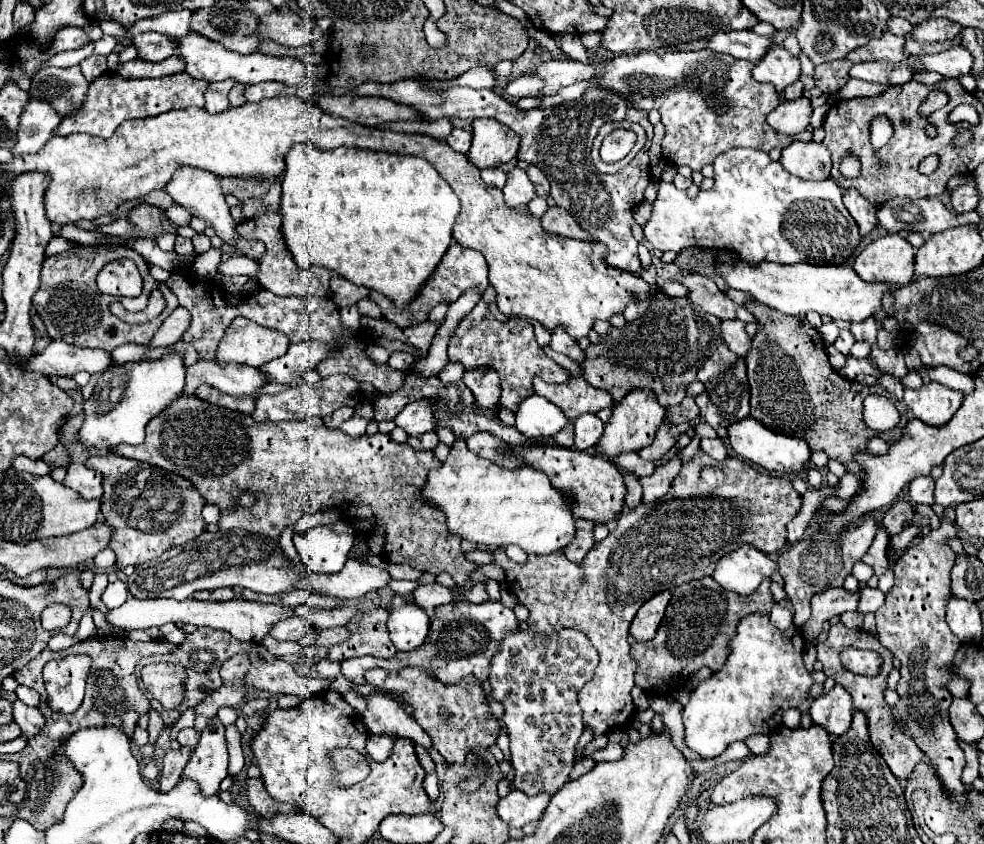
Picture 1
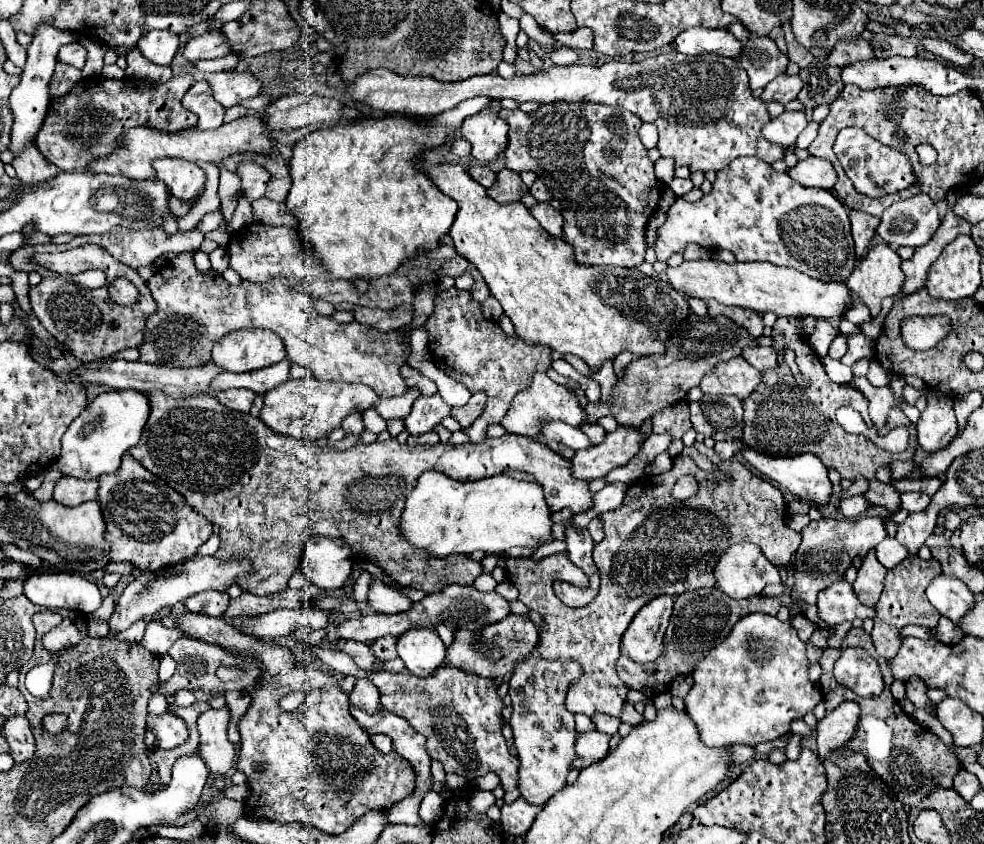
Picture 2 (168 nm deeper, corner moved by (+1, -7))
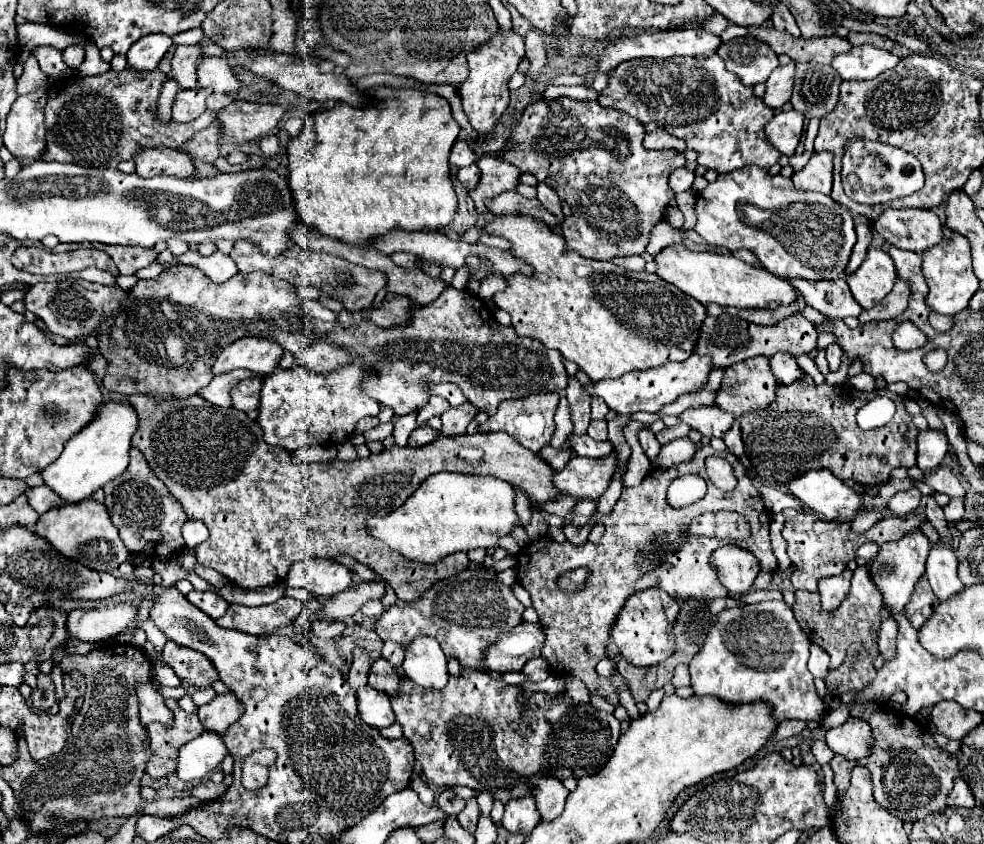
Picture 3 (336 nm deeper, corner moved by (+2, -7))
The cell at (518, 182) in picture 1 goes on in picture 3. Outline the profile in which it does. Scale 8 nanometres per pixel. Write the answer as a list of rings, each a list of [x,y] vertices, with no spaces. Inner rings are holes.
[[[483,156],[477,160],[477,166],[481,170],[481,180],[475,190],[469,192],[469,196],[475,202],[475,208],[481,212],[483,202],[489,198],[495,198],[497,194],[505,190],[513,190],[519,184],[521,170],[517,166],[503,162],[501,158],[493,156]]]

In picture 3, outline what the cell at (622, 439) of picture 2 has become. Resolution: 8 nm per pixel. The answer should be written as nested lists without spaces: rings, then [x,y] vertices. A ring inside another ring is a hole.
[[[615,452],[605,458],[581,458],[573,456],[569,464],[555,474],[553,484],[563,492],[577,498],[599,498],[617,470]]]

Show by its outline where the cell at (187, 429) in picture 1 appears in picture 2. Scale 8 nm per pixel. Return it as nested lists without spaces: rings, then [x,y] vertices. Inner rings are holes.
[[[154,390],[154,392],[148,392],[146,394],[148,400],[150,400],[150,426],[144,428],[142,432],[142,438],[140,442],[130,448],[128,452],[142,464],[146,466],[152,474],[156,474],[158,478],[166,480],[166,484],[170,488],[174,488],[178,494],[182,494],[186,498],[186,502],[192,506],[194,512],[202,514],[210,524],[216,524],[220,528],[218,536],[220,536],[220,548],[218,552],[214,554],[218,560],[226,562],[226,560],[236,560],[236,558],[248,558],[252,562],[252,572],[250,574],[244,574],[244,576],[238,576],[236,578],[236,584],[244,590],[244,592],[250,592],[250,594],[256,594],[256,596],[268,596],[268,594],[276,594],[276,592],[282,592],[288,588],[288,580],[290,576],[294,574],[296,570],[296,562],[302,558],[304,554],[304,548],[306,548],[306,542],[308,538],[312,536],[332,536],[332,538],[344,538],[350,546],[350,550],[354,552],[354,556],[360,556],[362,554],[362,560],[368,560],[372,564],[376,564],[378,568],[382,568],[394,582],[398,582],[400,586],[410,586],[410,588],[416,588],[416,590],[422,590],[424,594],[432,594],[432,592],[438,592],[442,586],[454,582],[454,584],[472,584],[476,580],[476,576],[482,574],[482,566],[478,562],[474,562],[470,556],[464,556],[464,554],[450,554],[446,558],[430,558],[430,554],[422,554],[422,550],[414,550],[406,540],[402,540],[402,534],[398,534],[398,522],[400,522],[400,516],[402,516],[402,510],[404,510],[404,500],[408,498],[408,494],[414,490],[416,486],[416,480],[428,472],[428,470],[438,470],[446,476],[454,476],[456,480],[482,480],[486,476],[498,476],[498,474],[504,474],[508,470],[522,470],[522,472],[528,472],[528,474],[534,474],[536,482],[544,488],[544,498],[546,498],[546,504],[552,512],[558,512],[558,510],[572,510],[574,514],[580,514],[588,508],[592,508],[592,494],[588,490],[588,482],[578,482],[576,478],[570,478],[570,468],[568,468],[568,460],[564,460],[562,456],[554,454],[548,446],[532,440],[532,438],[526,438],[526,436],[516,436],[516,434],[504,434],[500,438],[486,438],[478,444],[450,444],[450,442],[438,442],[434,446],[416,446],[416,448],[410,448],[408,444],[400,444],[396,442],[394,438],[386,440],[386,442],[374,442],[374,444],[356,444],[344,452],[340,450],[330,450],[330,448],[320,448],[312,442],[306,442],[306,440],[294,440],[290,436],[282,436],[282,434],[276,434],[272,432],[268,426],[264,426],[260,422],[260,418],[254,418],[246,412],[238,412],[238,410],[230,410],[226,406],[222,406],[218,402],[216,396],[212,394],[194,394],[190,398],[172,398],[170,394],[164,394],[160,390]]]

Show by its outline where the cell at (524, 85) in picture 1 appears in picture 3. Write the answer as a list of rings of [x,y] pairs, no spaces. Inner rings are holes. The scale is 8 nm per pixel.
[[[375,88],[375,90],[367,90],[369,94],[373,94],[375,98],[381,98],[381,106],[369,106],[369,108],[355,108],[355,106],[347,106],[347,104],[337,104],[331,110],[325,112],[317,112],[313,114],[309,120],[305,120],[305,128],[303,132],[289,140],[289,188],[293,190],[293,198],[295,198],[295,206],[299,216],[303,218],[303,222],[307,222],[309,226],[313,226],[319,234],[335,238],[339,242],[351,244],[351,246],[365,246],[373,240],[377,240],[381,234],[387,234],[389,230],[433,230],[437,232],[439,228],[447,226],[455,212],[457,212],[457,196],[453,192],[451,180],[449,180],[449,152],[459,136],[461,126],[453,120],[453,112],[451,106],[447,104],[445,98],[437,96],[437,94],[427,94],[427,92],[419,92],[419,90],[411,90],[411,88]]]

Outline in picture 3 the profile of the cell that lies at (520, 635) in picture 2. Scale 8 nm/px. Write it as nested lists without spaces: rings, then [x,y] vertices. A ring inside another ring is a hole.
[[[521,622],[509,634],[501,634],[495,646],[485,650],[485,668],[497,674],[519,672],[525,662],[541,656],[543,642],[545,634],[539,624]]]

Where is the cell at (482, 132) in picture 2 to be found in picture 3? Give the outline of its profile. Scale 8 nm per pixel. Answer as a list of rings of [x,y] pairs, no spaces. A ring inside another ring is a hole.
[[[499,32],[487,44],[479,46],[477,50],[473,50],[467,56],[469,78],[461,84],[459,94],[463,100],[463,110],[473,126],[473,130],[479,136],[489,138],[495,134],[495,128],[509,106],[509,86],[507,86],[509,78],[517,72],[517,66],[523,56],[525,56],[525,44],[523,44],[523,38],[517,36],[515,32],[509,32],[509,34]]]

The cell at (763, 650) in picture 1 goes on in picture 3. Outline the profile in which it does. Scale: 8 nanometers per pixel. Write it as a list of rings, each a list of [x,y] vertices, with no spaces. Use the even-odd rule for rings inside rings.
[[[759,602],[747,604],[743,608],[723,610],[717,616],[717,624],[711,628],[703,648],[695,654],[689,664],[691,670],[691,688],[695,696],[715,696],[727,704],[751,704],[751,702],[765,702],[769,704],[771,716],[775,722],[799,718],[799,720],[819,720],[823,712],[823,702],[817,696],[813,674],[807,670],[809,660],[809,638],[797,624],[791,608],[779,602]]]

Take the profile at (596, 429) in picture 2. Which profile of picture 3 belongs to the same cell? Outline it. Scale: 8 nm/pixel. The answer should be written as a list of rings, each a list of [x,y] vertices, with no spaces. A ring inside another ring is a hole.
[[[591,420],[587,434],[589,434],[593,440],[607,440],[607,422],[605,422],[605,420],[601,420],[601,422]]]

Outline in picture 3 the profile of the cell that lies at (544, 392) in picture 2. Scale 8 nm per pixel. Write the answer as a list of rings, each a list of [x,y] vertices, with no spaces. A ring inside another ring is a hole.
[[[541,392],[541,394],[533,394],[533,396],[527,396],[527,398],[519,398],[519,400],[503,400],[499,404],[499,412],[483,424],[483,432],[499,432],[499,430],[509,432],[525,448],[539,452],[555,434],[553,416],[557,412],[557,404],[559,404],[557,392]]]

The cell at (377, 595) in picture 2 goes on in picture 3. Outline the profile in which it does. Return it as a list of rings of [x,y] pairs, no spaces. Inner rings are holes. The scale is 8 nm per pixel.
[[[369,600],[369,602],[365,602],[363,606],[361,606],[361,612],[365,614],[365,616],[375,616],[375,618],[379,618],[381,614],[385,614],[385,606],[383,606],[383,602],[381,600]]]

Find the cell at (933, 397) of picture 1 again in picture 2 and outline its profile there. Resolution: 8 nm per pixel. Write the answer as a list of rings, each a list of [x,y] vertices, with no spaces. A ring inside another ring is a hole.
[[[928,394],[928,406],[920,416],[918,428],[918,444],[926,454],[938,452],[946,448],[954,436],[958,434],[958,424],[954,416],[954,400],[934,394]]]

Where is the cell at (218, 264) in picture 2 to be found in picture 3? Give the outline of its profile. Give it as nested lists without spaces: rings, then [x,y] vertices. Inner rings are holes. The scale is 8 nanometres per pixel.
[[[156,260],[153,261],[149,266],[139,270],[135,275],[139,279],[150,280],[159,276],[162,272],[166,271],[167,268],[165,265],[158,263]]]

